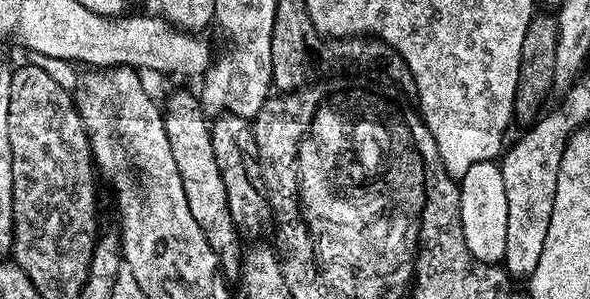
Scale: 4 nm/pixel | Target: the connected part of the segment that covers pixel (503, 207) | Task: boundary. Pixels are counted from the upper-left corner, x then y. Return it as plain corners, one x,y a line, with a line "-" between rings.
497,161
472,164
468,172
460,179
460,220
464,228
464,240
472,256
481,262
501,263
504,256
504,244
508,241
508,196
504,196
504,176

